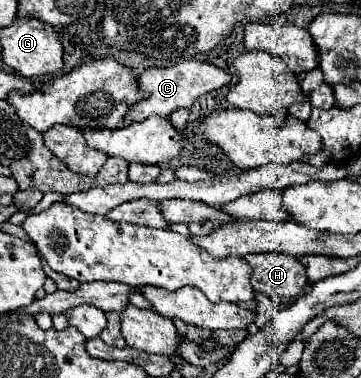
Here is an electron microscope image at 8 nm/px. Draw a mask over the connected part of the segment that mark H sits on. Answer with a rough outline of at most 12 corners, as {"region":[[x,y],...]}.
{"region":[[245,255],[251,285],[271,299],[291,299],[309,287],[297,257]]}

